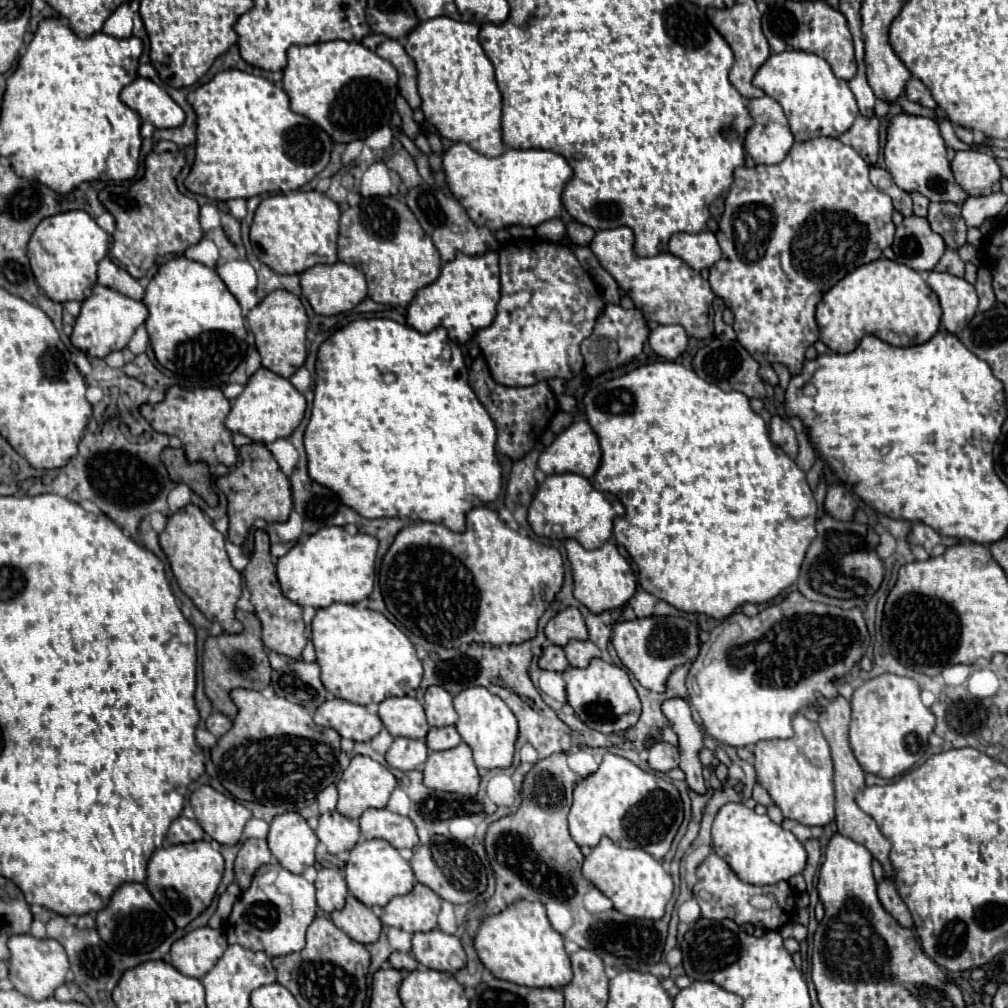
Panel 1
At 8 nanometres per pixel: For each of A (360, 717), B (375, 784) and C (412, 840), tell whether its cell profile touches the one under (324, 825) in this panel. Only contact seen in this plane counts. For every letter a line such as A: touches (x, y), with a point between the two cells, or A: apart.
A: apart
B: touches (346, 816)
C: touches (359, 827)

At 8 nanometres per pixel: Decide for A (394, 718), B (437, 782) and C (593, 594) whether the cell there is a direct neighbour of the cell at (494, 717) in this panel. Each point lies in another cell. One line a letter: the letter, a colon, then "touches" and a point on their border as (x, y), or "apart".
A: apart
B: touches (472, 755)
C: apart

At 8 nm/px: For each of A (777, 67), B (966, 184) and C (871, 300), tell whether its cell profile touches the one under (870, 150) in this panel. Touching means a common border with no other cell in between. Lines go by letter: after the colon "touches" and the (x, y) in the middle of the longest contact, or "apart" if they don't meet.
A: touches (850, 126)
B: apart
C: apart

